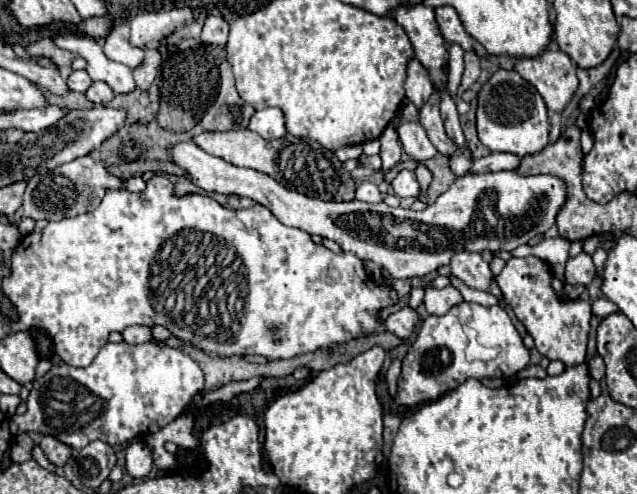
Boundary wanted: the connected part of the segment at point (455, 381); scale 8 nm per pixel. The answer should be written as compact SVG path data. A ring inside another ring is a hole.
M478 303L454 305L446 315L428 315L416 339L410 343L408 353L402 359L402 371L398 379L398 389L394 401L402 407L416 407L428 401L442 397L446 391L452 391L466 379L496 379L496 377L512 377L518 371L526 369L530 363L530 353L522 343L510 315L500 305L482 307ZM468 329L476 335L476 341L486 347L484 361L468 361L466 347L468 347Z

